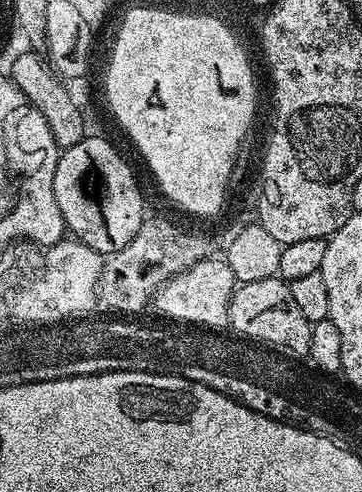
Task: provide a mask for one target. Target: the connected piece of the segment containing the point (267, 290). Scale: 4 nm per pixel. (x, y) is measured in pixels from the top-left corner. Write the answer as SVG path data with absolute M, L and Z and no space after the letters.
M274 276L239 284L230 300L228 315L229 328L239 338L249 339L284 358L309 358L312 347L312 323L304 319L299 305L292 299L289 284L281 277Z

